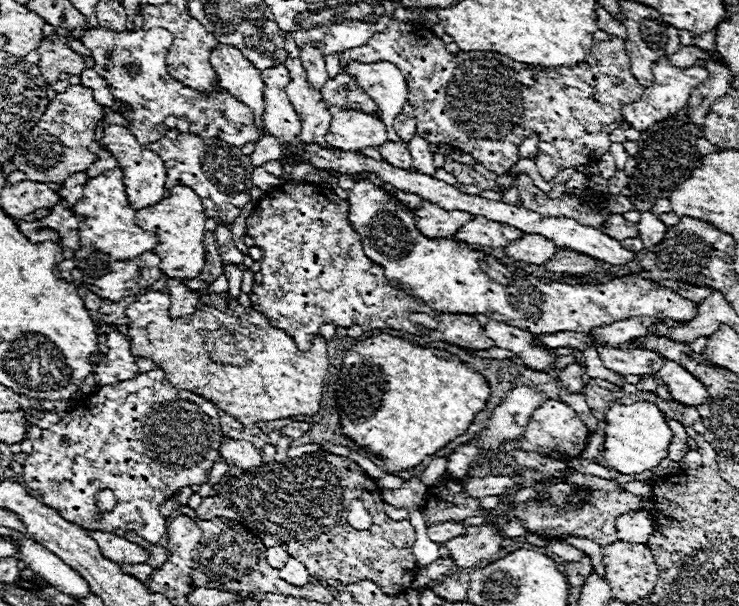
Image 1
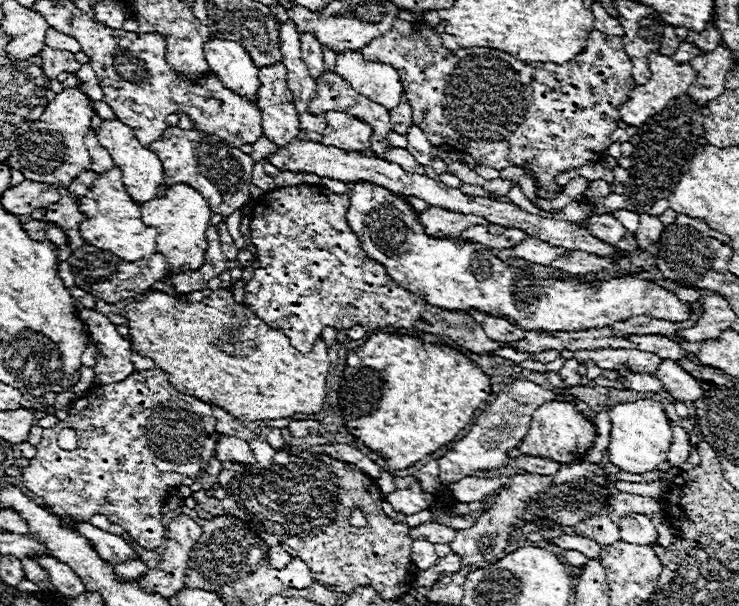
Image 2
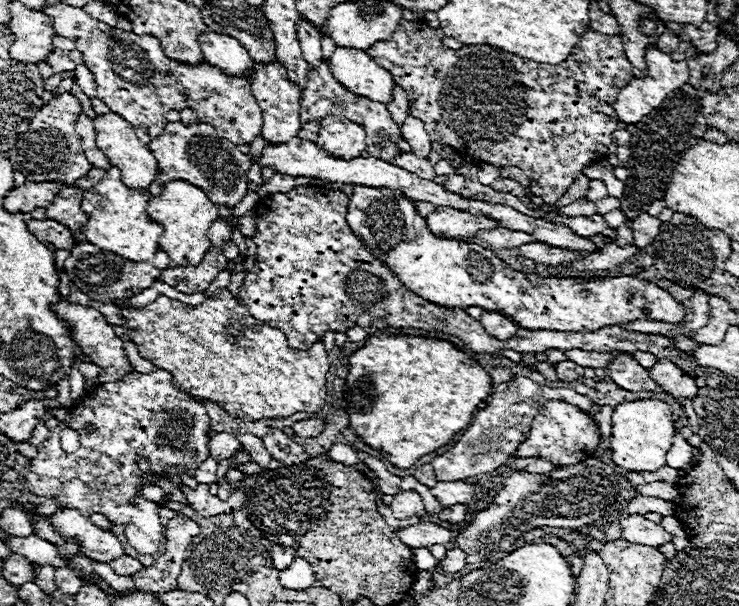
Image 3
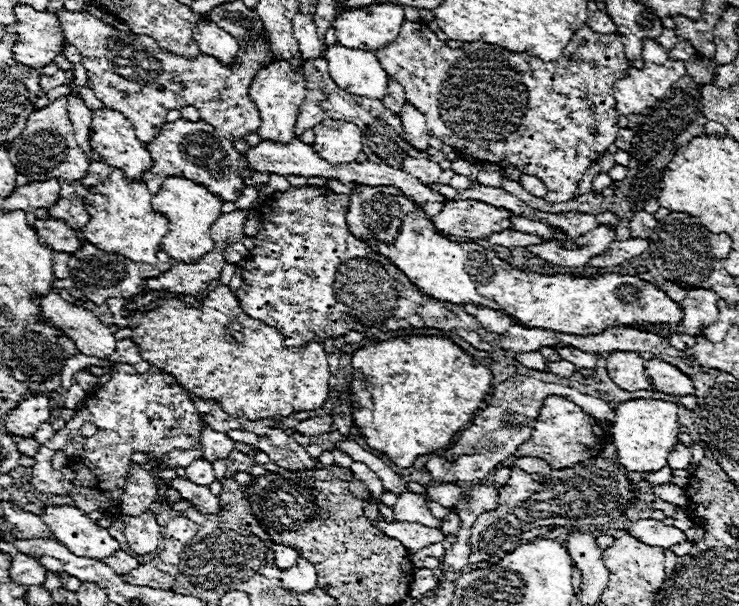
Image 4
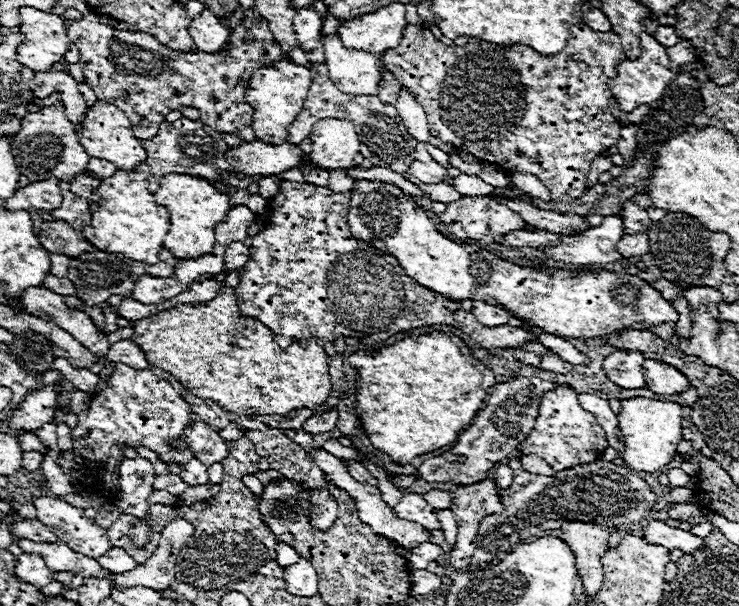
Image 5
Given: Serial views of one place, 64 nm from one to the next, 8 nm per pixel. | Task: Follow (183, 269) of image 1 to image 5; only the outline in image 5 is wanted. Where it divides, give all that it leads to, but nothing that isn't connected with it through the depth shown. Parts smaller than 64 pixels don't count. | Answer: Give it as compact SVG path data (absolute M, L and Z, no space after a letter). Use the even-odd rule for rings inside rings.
M164 174L160 180L160 188L154 194L156 202L168 206L170 214L170 232L164 238L164 248L168 248L176 258L188 260L210 254L216 246L216 224L224 222L230 206L230 196L216 190L206 178L190 176L190 174Z

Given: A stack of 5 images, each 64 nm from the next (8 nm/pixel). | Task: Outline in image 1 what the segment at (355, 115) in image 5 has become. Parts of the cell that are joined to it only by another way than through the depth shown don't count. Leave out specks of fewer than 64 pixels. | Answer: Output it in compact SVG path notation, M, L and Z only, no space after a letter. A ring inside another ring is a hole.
M338 74L336 78L326 80L320 92L322 92L322 102L326 106L344 106L346 110L360 110L380 120L378 106L364 90L356 86L356 80L348 74Z

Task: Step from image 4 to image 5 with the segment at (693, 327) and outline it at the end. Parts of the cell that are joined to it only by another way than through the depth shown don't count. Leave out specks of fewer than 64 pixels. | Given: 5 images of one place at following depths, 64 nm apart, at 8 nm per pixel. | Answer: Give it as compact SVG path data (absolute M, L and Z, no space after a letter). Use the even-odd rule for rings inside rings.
M694 286L694 288L684 290L684 296L686 296L686 300L690 302L692 316L696 314L696 308L700 306L700 302L708 306L708 310L712 312L714 318L718 316L718 304L722 302L722 294L720 294L718 290L712 290L712 288L708 288L708 286Z

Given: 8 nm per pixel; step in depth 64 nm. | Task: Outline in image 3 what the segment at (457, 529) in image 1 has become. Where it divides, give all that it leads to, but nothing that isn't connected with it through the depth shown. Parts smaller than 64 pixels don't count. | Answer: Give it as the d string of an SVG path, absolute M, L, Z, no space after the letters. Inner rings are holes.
M422 522L414 526L402 526L402 528L392 528L398 538L408 546L408 548L420 548L420 546L432 546L432 544L446 544L452 538L452 532L432 524L432 522Z

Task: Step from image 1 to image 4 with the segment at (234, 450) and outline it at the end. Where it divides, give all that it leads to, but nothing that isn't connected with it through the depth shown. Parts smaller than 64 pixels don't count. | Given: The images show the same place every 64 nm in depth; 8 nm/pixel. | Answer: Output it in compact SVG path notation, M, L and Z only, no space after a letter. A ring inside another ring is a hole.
M204 426L200 430L200 446L202 446L202 458L208 462L224 460L234 446L234 440L230 440L224 432L216 432L210 426Z

